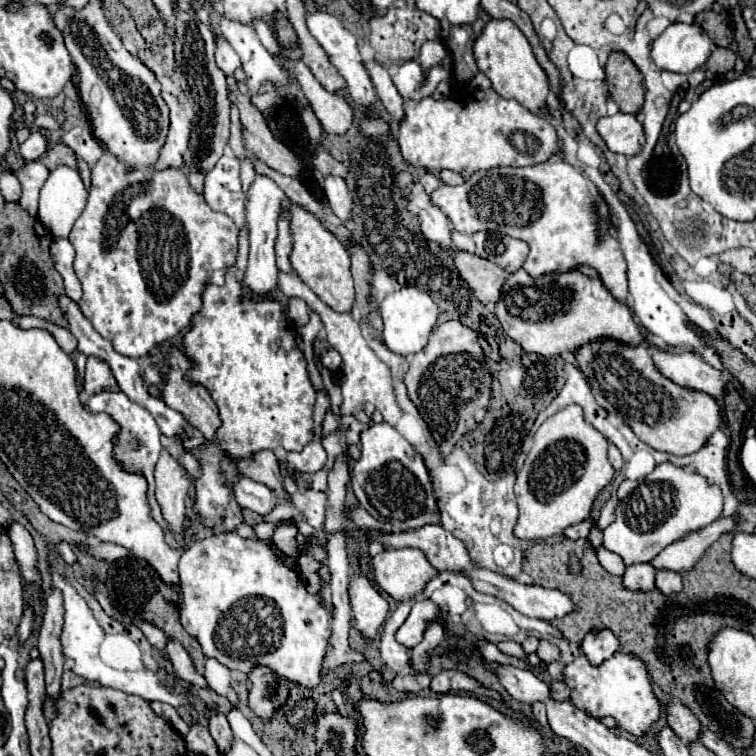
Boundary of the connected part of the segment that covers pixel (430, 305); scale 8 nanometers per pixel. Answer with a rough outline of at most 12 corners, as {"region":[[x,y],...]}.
{"region":[[416,287],[380,303],[386,347],[408,357],[426,347],[438,305]]}

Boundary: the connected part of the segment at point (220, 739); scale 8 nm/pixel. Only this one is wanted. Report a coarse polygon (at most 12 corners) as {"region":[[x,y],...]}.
{"region":[[216,713],[208,719],[212,739],[220,753],[230,747],[234,735],[228,719]]}

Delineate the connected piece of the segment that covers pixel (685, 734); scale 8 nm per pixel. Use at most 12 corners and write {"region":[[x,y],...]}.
{"region":[[680,701],[664,705],[668,727],[682,741],[696,741],[700,721]]}

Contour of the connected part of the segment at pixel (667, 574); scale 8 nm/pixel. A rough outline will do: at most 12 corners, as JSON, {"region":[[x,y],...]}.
{"region":[[674,571],[656,573],[656,589],[662,595],[682,591],[682,577]]}

